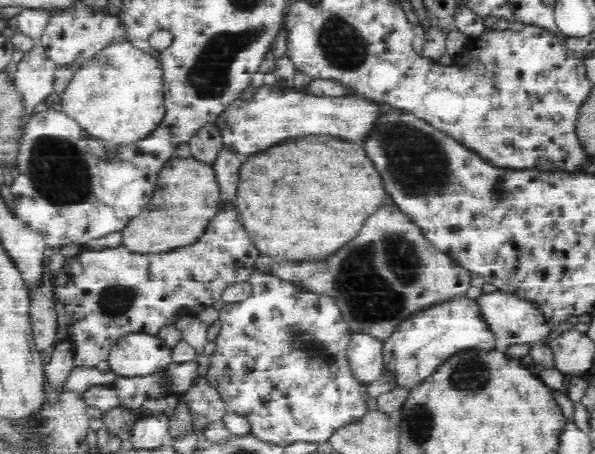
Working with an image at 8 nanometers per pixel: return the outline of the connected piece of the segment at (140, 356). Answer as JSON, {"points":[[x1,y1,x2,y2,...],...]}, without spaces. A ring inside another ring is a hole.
{"points":[[130,333,118,339,109,352,107,358,112,372,130,377,145,377,156,373,162,373,173,361,171,347,164,342,159,335]]}

